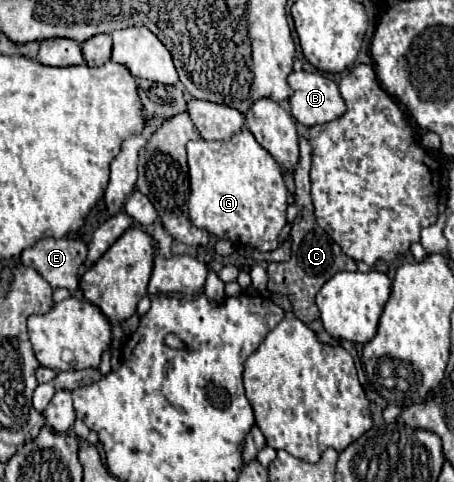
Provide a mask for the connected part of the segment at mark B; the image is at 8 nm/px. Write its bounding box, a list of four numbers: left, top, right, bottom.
[287,72,345,126]

